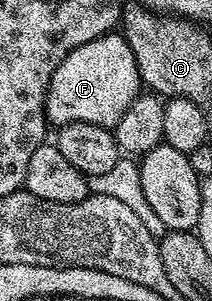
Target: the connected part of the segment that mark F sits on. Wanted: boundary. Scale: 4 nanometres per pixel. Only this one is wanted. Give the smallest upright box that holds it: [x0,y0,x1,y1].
[47,31,140,127]

